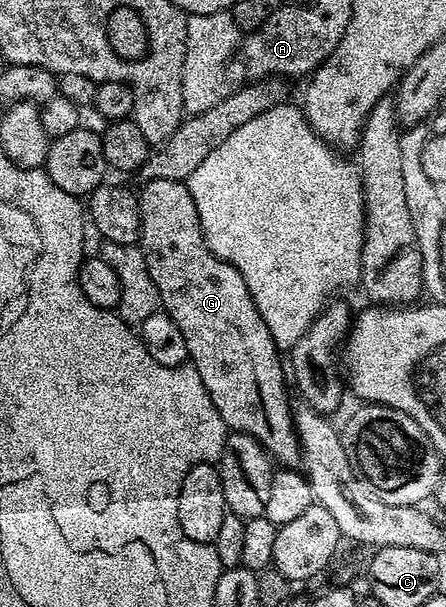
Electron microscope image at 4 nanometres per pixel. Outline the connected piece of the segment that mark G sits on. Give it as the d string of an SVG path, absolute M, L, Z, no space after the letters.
M152 180L141 188L143 190L137 191L142 221L140 245L148 264L148 276L152 276L158 289L161 309L176 324L176 328L184 332L189 361L194 370L200 372L200 380L204 380L204 388L208 388L212 404L216 404L227 428L233 433L247 434L260 440L260 444L279 467L301 467L302 445L298 443L298 435L294 433L294 410L290 406L289 396L286 395L288 374L287 371L286 374L282 371L284 358L244 284L244 276L240 276L240 272L232 268L232 264L220 260L208 248L206 237L200 228L200 216L196 212L196 204L186 182Z

